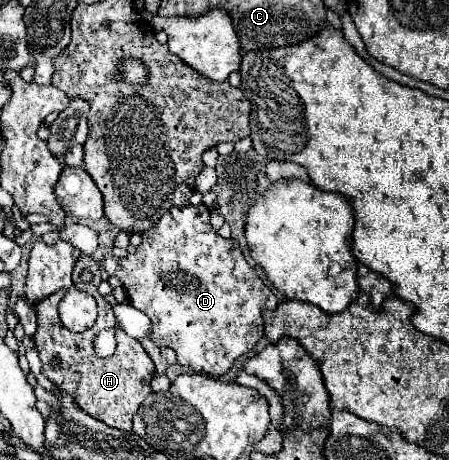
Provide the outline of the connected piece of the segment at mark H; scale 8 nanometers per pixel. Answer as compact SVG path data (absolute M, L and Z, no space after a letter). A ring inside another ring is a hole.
M81 254L75 268L73 268L73 282L77 282L77 288L85 290L87 294L91 294L95 300L97 300L97 306L99 306L99 316L95 320L95 324L77 334L77 332L71 332L69 328L65 328L59 320L59 314L57 314L57 304L61 302L61 298L67 294L67 290L57 290L53 292L51 296L39 300L35 304L35 312L37 312L37 332L35 332L35 348L39 352L39 358L43 362L43 374L55 382L61 390L69 392L81 410L85 410L87 414L91 414L93 418L99 418L103 420L107 426L113 426L113 428L119 428L119 430L131 430L131 418L133 414L139 410L141 402L151 394L151 388L147 384L147 380L153 376L155 372L155 364L153 360L149 358L149 354L145 352L145 348L125 336L125 332L121 328L115 330L115 338L117 338L117 350L113 356L107 356L107 358L101 358L97 356L95 348L93 348L93 340L97 338L97 334L105 328L115 328L117 326L117 318L113 314L113 306L97 292L97 284L81 284L79 280L79 274L83 268L91 268L93 272L93 282L101 282L101 266L97 260L93 260L91 256L87 254ZM53 358L61 358L61 368L53 368L51 360Z

